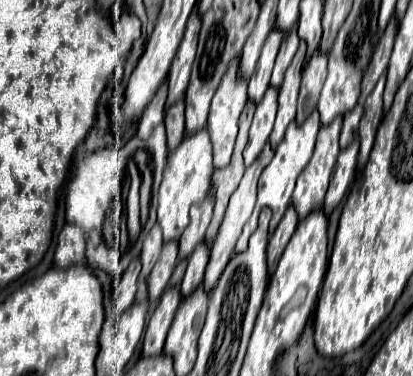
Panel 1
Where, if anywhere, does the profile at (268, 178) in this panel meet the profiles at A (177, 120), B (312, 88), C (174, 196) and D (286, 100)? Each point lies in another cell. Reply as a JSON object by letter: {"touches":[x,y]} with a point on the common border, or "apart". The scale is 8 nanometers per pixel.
{"A":"apart","B":{"touches":[306,118]},"C":"apart","D":{"touches":[284,134]}}

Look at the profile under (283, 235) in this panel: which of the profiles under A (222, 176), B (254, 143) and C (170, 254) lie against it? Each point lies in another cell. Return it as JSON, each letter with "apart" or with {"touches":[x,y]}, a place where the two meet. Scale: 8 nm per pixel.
{"A":"apart","B":"apart","C":"apart"}

